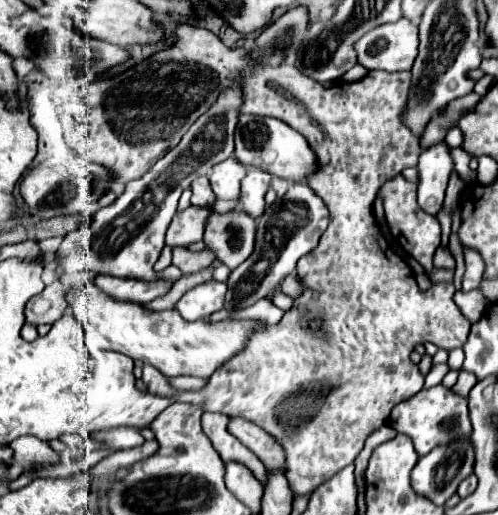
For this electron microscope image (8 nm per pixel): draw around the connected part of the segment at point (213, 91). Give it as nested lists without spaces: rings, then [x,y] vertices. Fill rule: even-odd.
[[[178,23],[174,29],[174,45],[152,53],[142,63],[114,77],[94,75],[88,81],[82,99],[90,111],[90,137],[86,139],[82,135],[74,147],[80,157],[106,167],[112,175],[112,183],[128,183],[150,171],[170,147],[180,143],[190,125],[210,109],[218,95],[236,81],[244,99],[240,107],[242,113],[280,119],[302,133],[310,143],[318,163],[316,171],[308,175],[304,183],[324,199],[330,211],[330,223],[320,237],[318,247],[298,261],[296,275],[302,285],[302,295],[294,299],[280,323],[258,325],[246,347],[218,367],[204,389],[180,391],[172,387],[162,373],[148,365],[144,365],[142,375],[150,393],[174,397],[174,401],[180,403],[198,403],[204,411],[244,417],[258,423],[264,431],[270,431],[286,451],[286,479],[294,497],[314,491],[318,483],[330,479],[342,467],[352,465],[362,451],[366,437],[386,423],[392,407],[424,389],[425,377],[410,359],[416,345],[430,341],[440,349],[452,351],[464,347],[470,333],[472,323],[452,301],[448,283],[438,283],[428,291],[420,291],[412,269],[388,249],[372,211],[380,185],[402,169],[416,167],[418,155],[422,153],[420,135],[408,131],[402,121],[410,79],[410,71],[370,71],[356,83],[338,83],[326,89],[286,61],[276,67],[258,63],[250,57],[250,47],[230,49],[214,33],[188,23]]]

